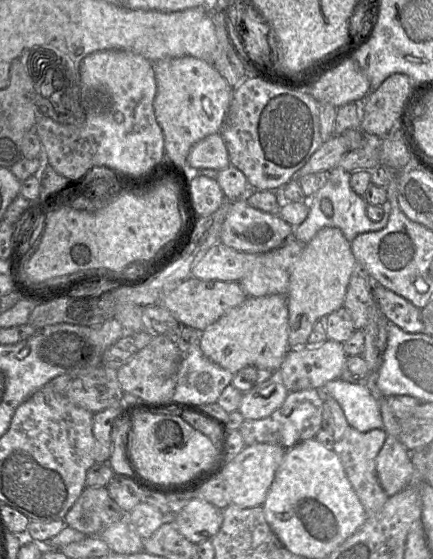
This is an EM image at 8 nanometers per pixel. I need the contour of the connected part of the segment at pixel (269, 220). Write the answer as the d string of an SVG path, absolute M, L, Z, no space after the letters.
M239 198L231 201L219 242L240 252L266 253L282 246L292 238L293 232L294 227L285 222L279 214L262 212L251 207L245 198Z

